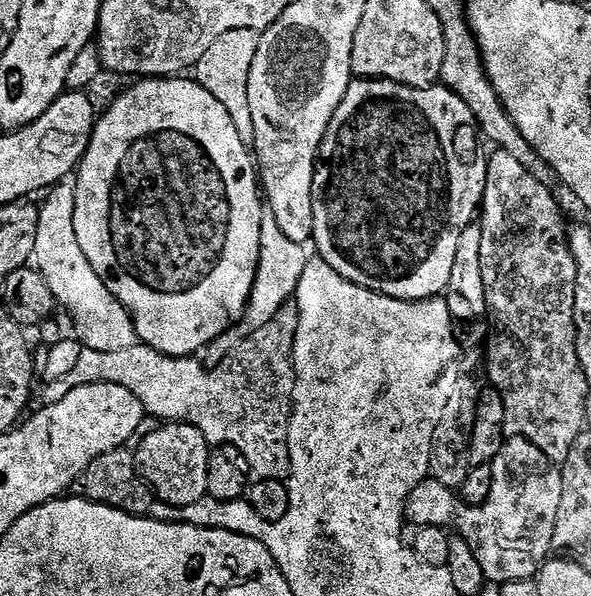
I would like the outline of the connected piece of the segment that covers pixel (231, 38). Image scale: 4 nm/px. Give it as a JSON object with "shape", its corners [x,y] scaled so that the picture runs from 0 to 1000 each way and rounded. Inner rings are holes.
{"shape":[[[403,50],[401,54],[381,54],[372,60],[367,74],[340,94],[327,119],[328,136],[360,161],[387,188],[387,201],[401,215],[401,228],[415,240],[430,240],[428,228],[428,186],[421,181],[421,114],[428,114],[428,94],[435,94],[435,74],[438,72],[440,52]]]}

